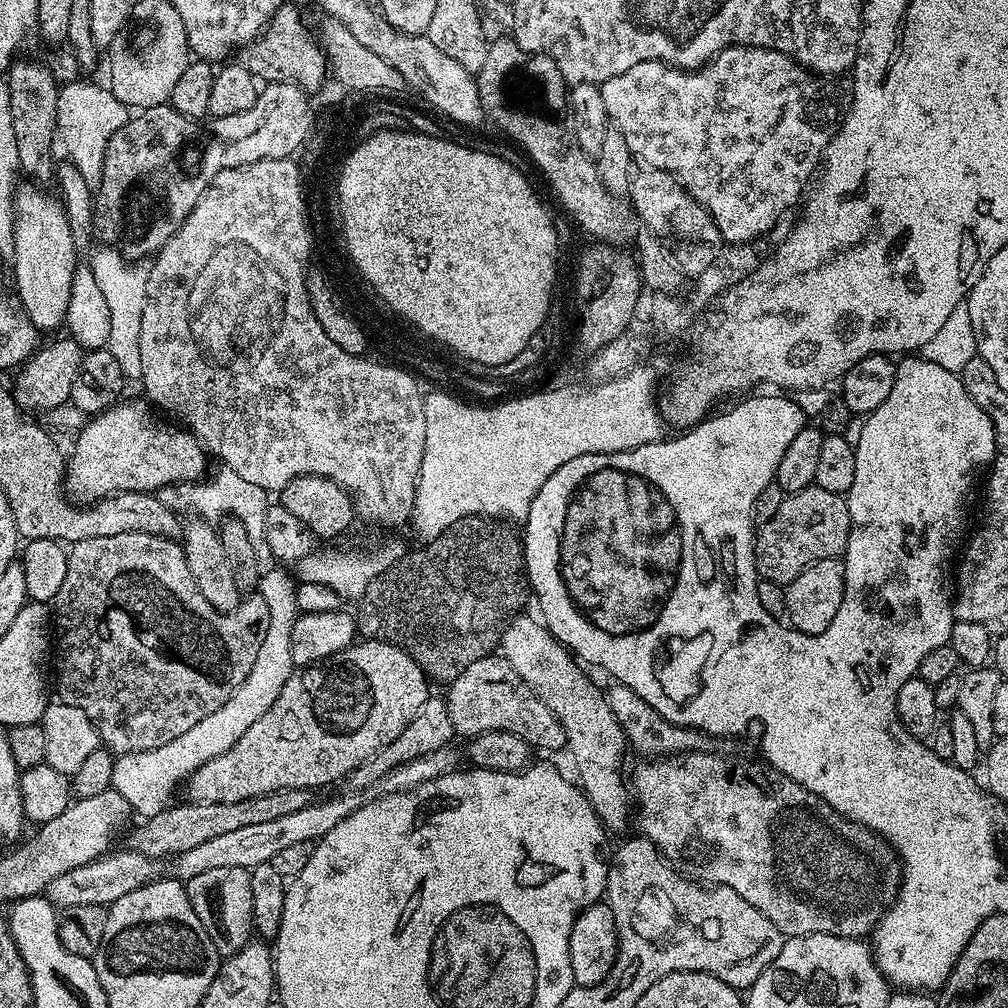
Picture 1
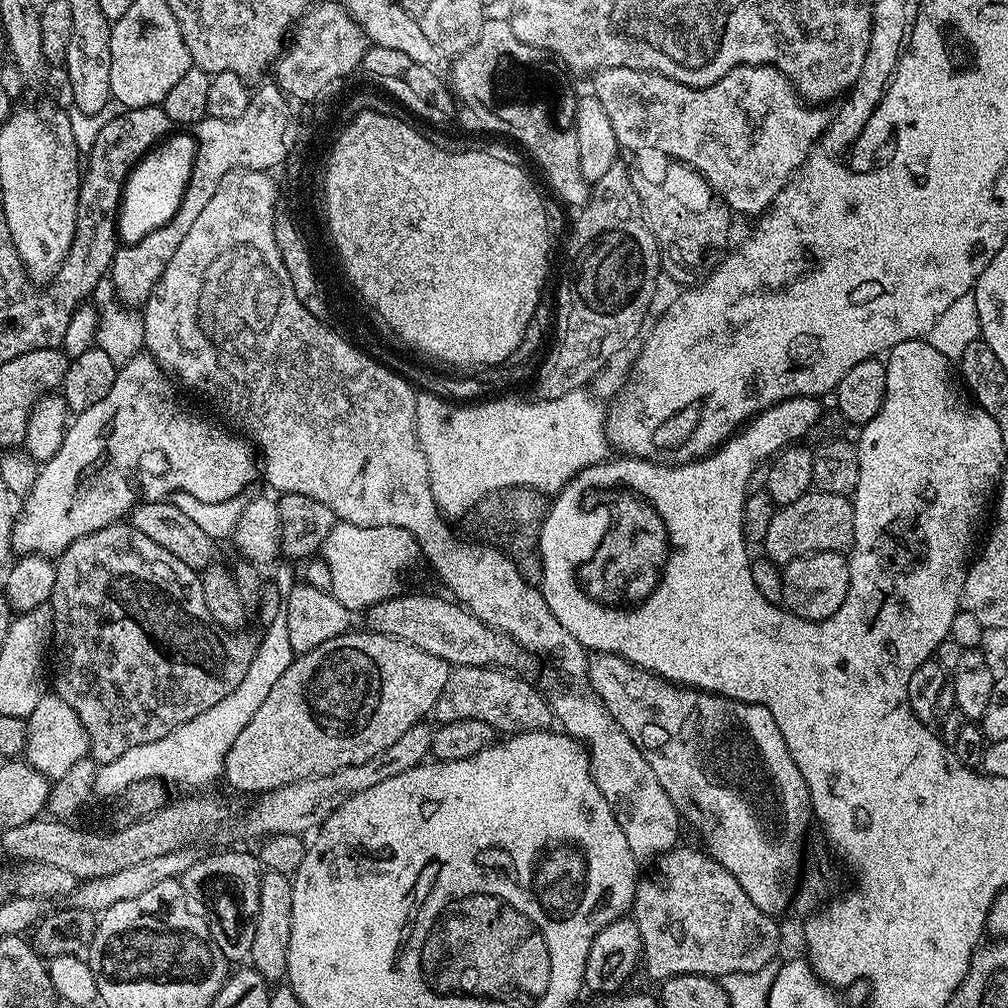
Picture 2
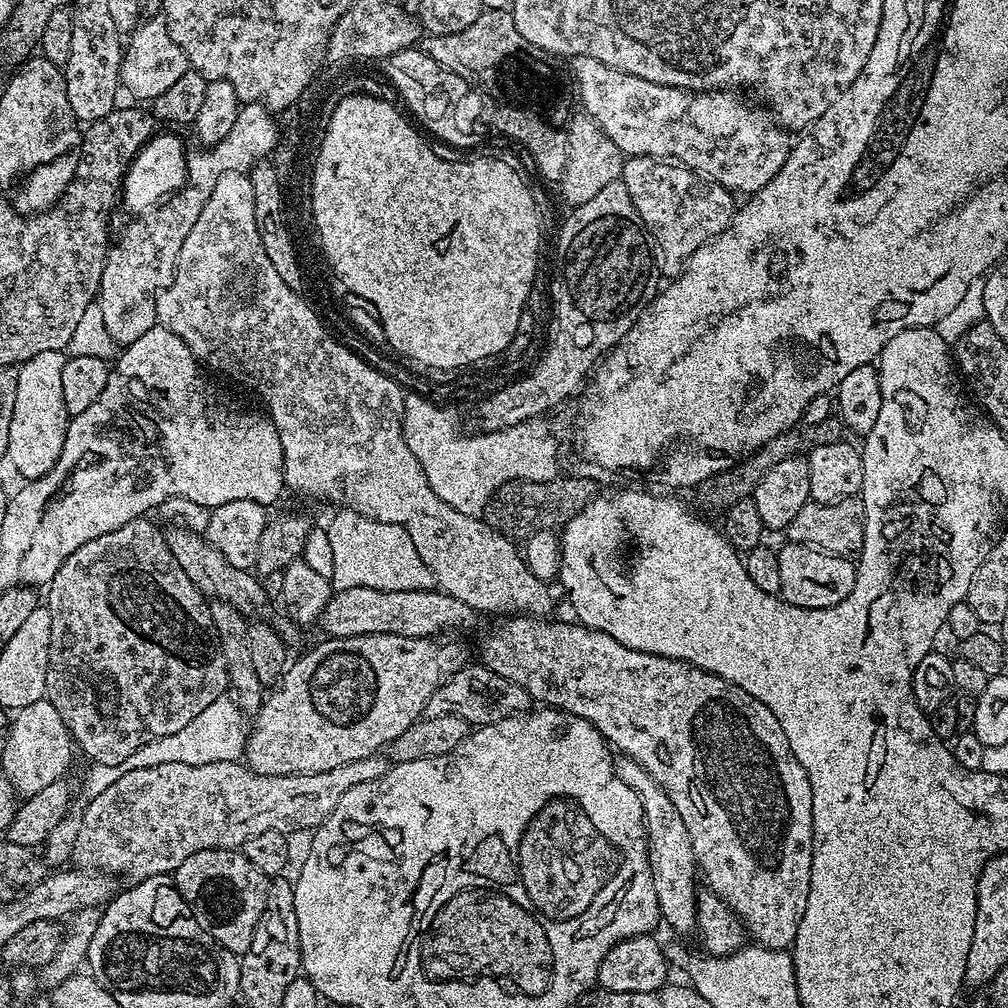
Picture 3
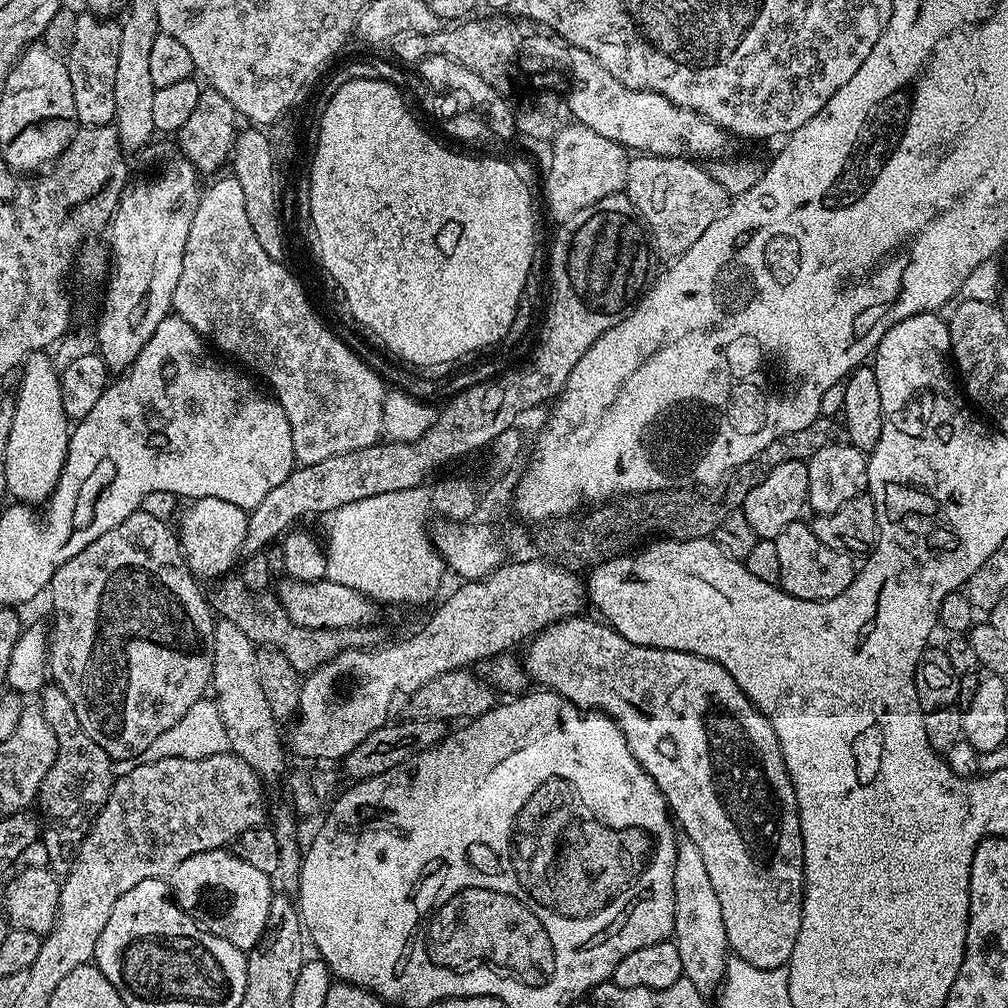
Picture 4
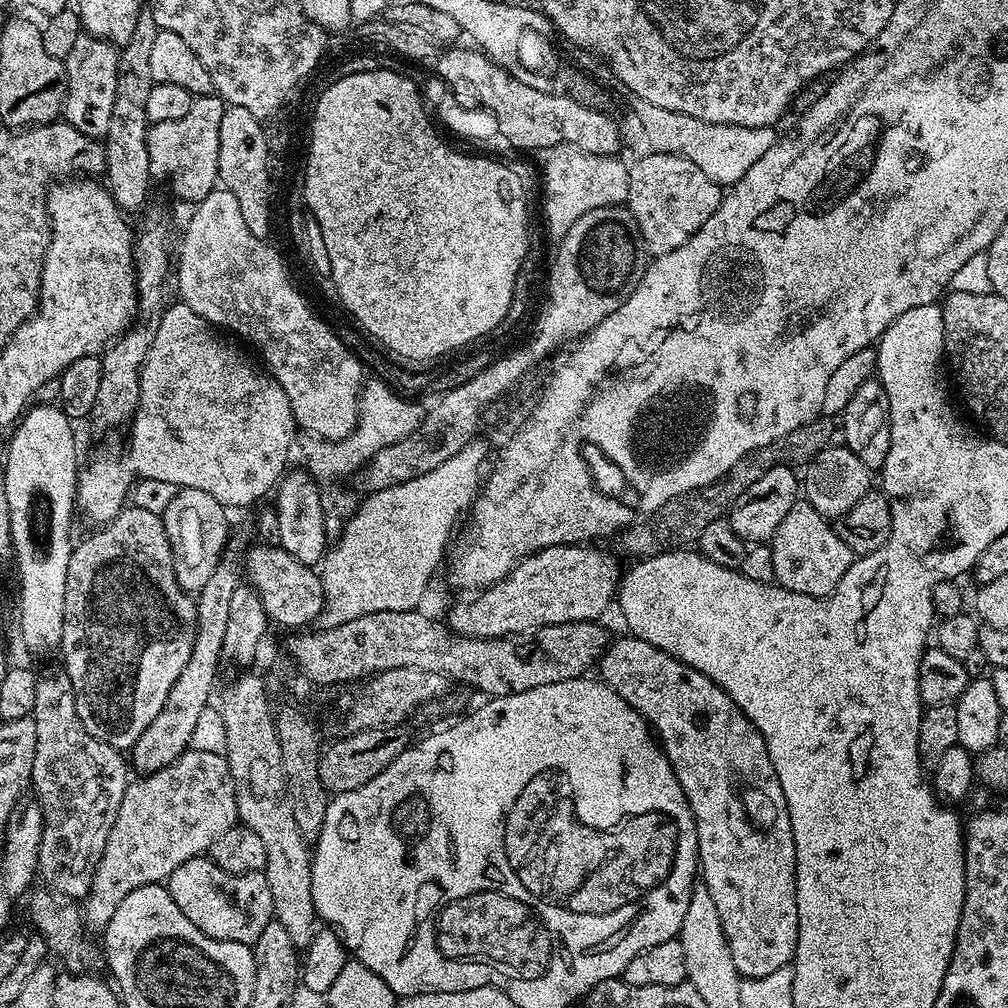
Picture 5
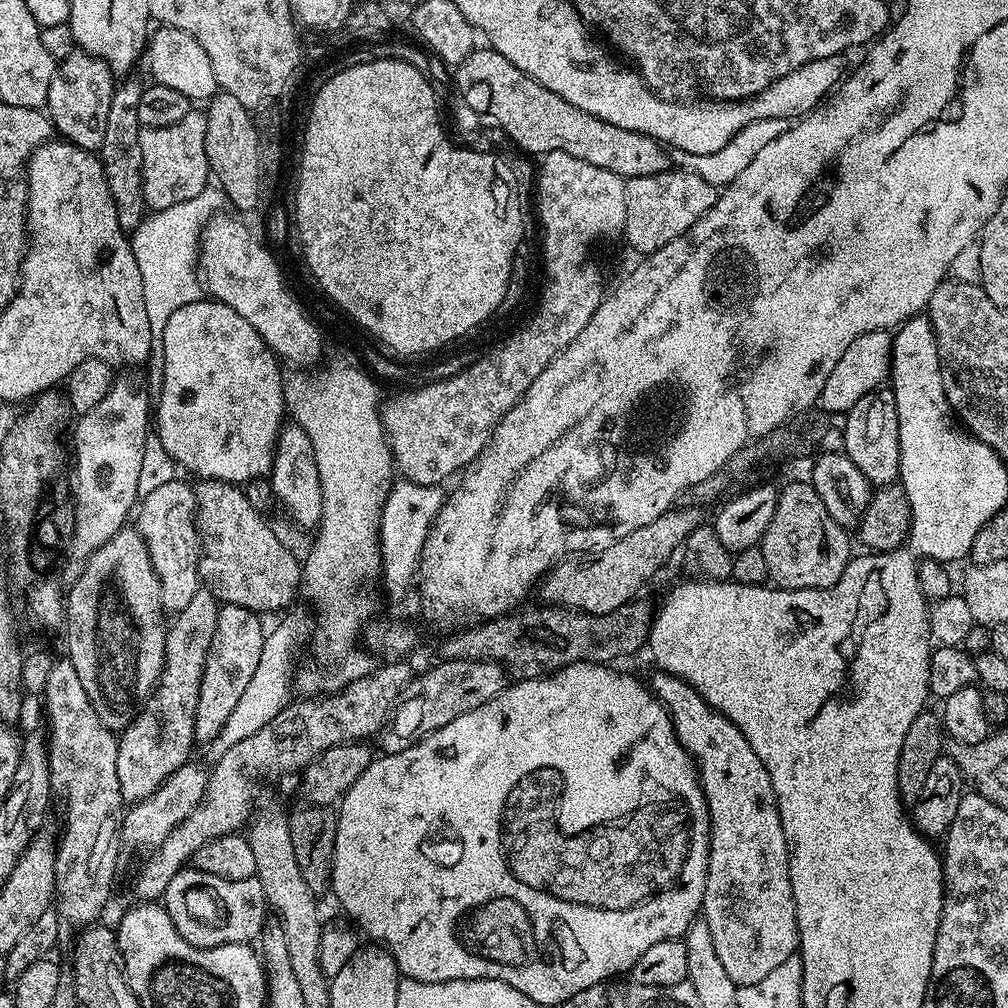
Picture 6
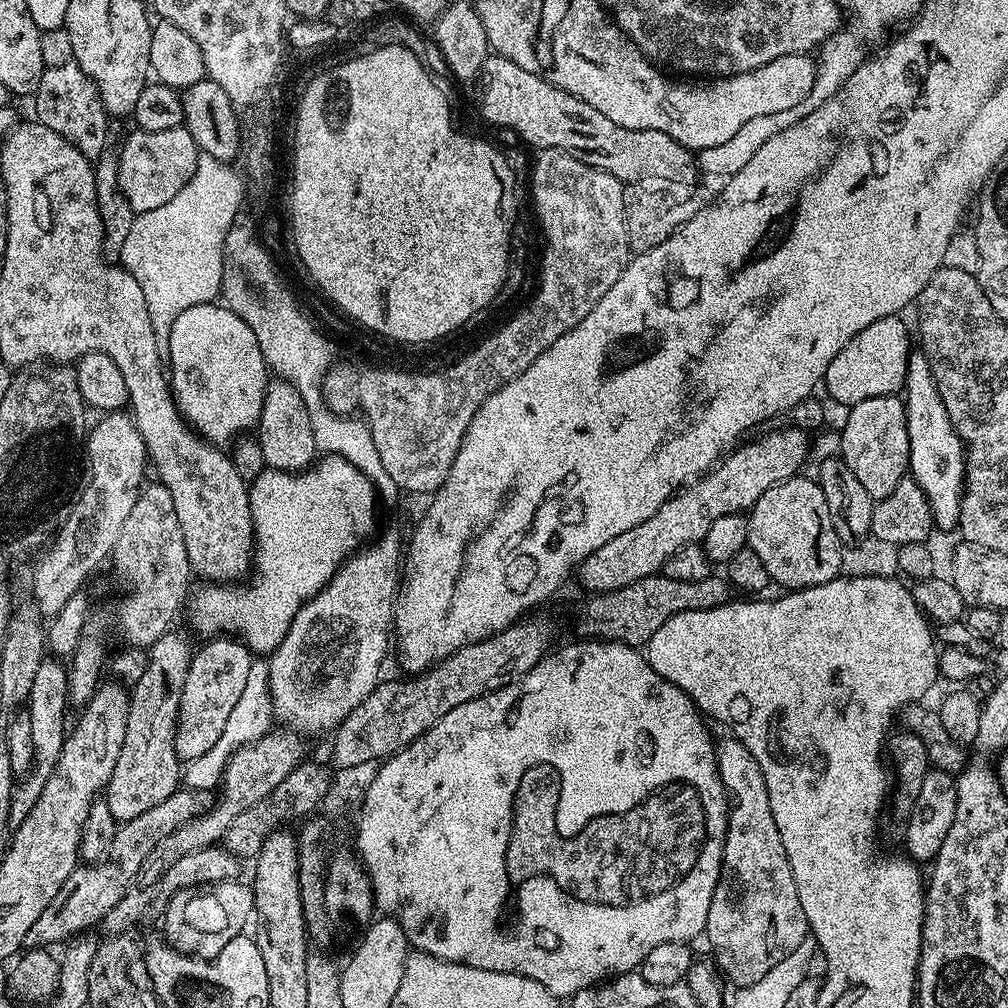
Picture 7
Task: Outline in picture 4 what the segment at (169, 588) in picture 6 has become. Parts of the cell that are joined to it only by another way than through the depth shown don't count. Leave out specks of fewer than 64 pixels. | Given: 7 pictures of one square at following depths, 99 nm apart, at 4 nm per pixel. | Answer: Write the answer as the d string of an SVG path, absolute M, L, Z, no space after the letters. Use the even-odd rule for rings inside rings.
M204 496L200 500L191 501L187 506L189 508L185 510L184 517L180 520L180 528L178 524L178 535L184 560L193 576L203 578L205 581L206 579L215 581L231 573L232 562L241 557L244 547L248 512L234 506L234 502L226 502L213 496Z

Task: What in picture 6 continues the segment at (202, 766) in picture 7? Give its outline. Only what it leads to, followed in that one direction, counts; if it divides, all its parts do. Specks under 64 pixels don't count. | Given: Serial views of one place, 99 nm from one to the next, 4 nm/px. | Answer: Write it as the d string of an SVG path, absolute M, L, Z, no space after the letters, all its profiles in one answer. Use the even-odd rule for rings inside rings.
M291 612L287 613L289 616L273 632L271 629L265 635L262 642L262 654L258 658L258 666L250 677L250 683L246 685L246 691L242 693L242 698L238 698L237 704L234 705L234 711L230 714L230 719L226 721L226 726L222 726L222 734L218 734L218 738L214 738L207 745L209 757L215 758L226 754L226 750L230 750L230 746L234 746L238 742L242 742L242 738L250 738L250 734L262 730L262 726L266 726L266 722L270 722L270 718L274 718L274 714L281 712L290 703L290 697L294 692L294 656L292 660L292 651L295 650L299 640L300 643L307 641L314 626L313 617L309 613L307 616L304 612Z

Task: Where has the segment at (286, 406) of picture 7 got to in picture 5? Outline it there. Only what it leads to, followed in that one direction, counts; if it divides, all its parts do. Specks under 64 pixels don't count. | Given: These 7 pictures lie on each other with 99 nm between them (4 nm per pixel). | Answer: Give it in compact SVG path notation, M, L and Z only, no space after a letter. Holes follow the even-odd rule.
M285 471L280 477L280 483L274 489L274 507L278 516L279 547L286 549L298 562L309 566L316 566L323 561L326 549L330 544L330 533L324 525L326 515L326 500L320 497L321 485L317 483L311 472Z

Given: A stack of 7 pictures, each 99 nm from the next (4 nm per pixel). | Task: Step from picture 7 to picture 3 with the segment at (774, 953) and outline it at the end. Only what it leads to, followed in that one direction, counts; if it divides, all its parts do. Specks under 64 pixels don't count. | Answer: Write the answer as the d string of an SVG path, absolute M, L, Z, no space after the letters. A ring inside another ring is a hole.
M523 614L515 618L508 618L505 624L492 628L484 636L480 644L479 663L485 668L494 670L494 674L502 674L514 686L522 686L526 694L533 701L549 708L556 708L559 712L569 712L583 720L589 720L597 730L604 735L604 739L621 757L638 762L658 782L658 786L674 802L678 809L683 824L686 826L686 834L690 834L690 846L694 846L694 858L697 869L702 873L709 889L721 896L732 908L733 914L744 925L744 931L752 936L761 948L791 949L794 938L798 934L798 922L802 922L802 914L806 914L806 898L810 894L810 866L812 865L812 791L810 790L810 778L806 778L806 770L802 770L802 762L794 758L790 750L790 742L786 742L786 734L778 723L778 718L758 702L746 690L734 686L726 678L718 674L710 674L698 666L694 666L685 660L674 658L662 658L658 654L646 654L642 650L630 650L630 646L622 646L610 634L602 634L593 628L585 628L579 622L572 624L559 624L556 618L529 618Z

